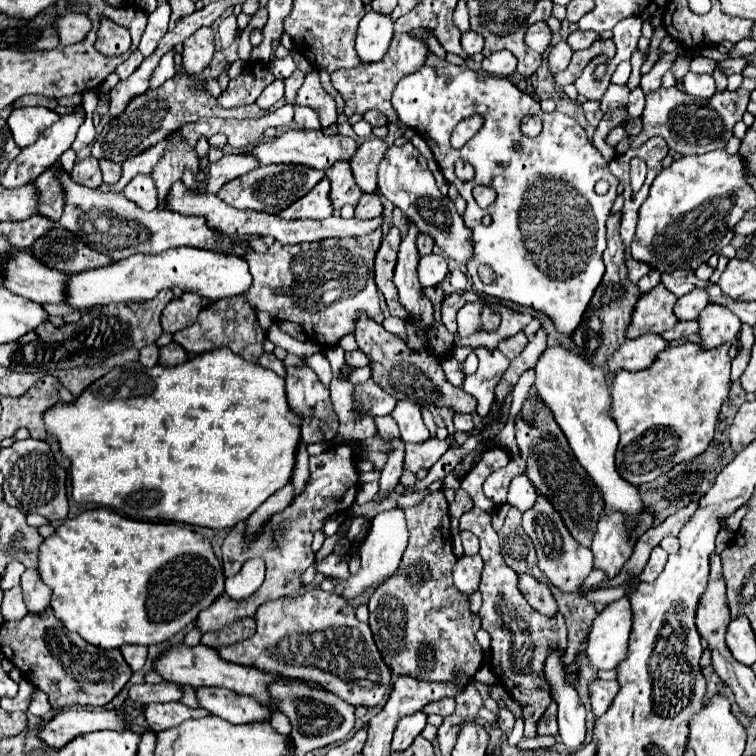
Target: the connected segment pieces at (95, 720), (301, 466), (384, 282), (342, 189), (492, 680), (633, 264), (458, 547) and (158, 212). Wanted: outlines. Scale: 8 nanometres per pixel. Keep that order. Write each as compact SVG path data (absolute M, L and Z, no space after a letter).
M70 708L66 712L54 714L46 724L42 724L38 738L50 748L62 748L74 736L96 732L96 730L126 730L124 716L114 710L88 710Z
M302 444L298 448L298 458L296 458L296 468L292 474L292 484L294 484L294 494L298 496L298 492L302 492L302 488L306 486L310 472L308 472L308 452L306 452L306 444Z
M390 228L390 232L382 238L380 250L376 252L376 264L374 264L374 274L376 276L374 276L374 282L376 282L378 290L384 294L390 314L396 316L396 318L406 320L406 318L410 318L410 314L398 302L398 290L394 288L394 282L392 282L398 246L400 246L400 232L398 232L398 228Z
M338 160L338 164L332 164L332 168L326 176L330 180L330 200L332 200L334 210L340 210L346 204L350 204L350 206L358 204L362 190L356 186L354 176L350 174L348 162Z
M480 666L478 672L470 678L470 684L472 684L474 680L480 680L480 682L486 684L486 686L494 686L494 684L496 684L496 676L492 674L492 668L490 668L490 666Z
M630 254L626 256L626 268L628 268L628 274L630 274L630 280L632 280L632 282L638 282L646 272L652 270L648 264L642 264L642 262L632 260Z
M458 488L456 490L456 498L454 502L450 504L450 530L452 530L452 544L454 544L454 554L460 558L464 552L462 552L462 544L460 544L460 530L458 530L458 520L460 516L468 510L468 508L474 508L474 502L470 500L470 496Z
M60 166L56 168L56 172L58 172L58 180L62 180L62 190L66 192L66 204L64 204L60 224L66 230L78 234L86 242L86 246L110 256L112 260L122 260L138 252L158 254L178 246L194 246L194 248L206 248L206 250L214 250L222 246L222 252L232 248L232 242L228 238L220 242L218 232L210 230L206 222L198 216L182 216L162 208L144 212L134 202L126 200L122 192L90 190L82 184L72 182L70 176Z

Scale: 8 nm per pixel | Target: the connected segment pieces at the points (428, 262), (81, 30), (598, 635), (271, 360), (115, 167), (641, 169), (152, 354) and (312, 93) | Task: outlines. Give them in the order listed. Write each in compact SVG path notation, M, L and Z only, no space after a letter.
M428 254L420 258L420 284L438 286L448 274L446 258L440 254Z
M66 12L64 16L58 18L56 24L58 24L58 34L60 34L60 44L64 46L82 42L92 28L90 18L86 14L76 14L76 12Z
M624 596L610 602L594 620L588 634L586 656L598 670L612 670L626 658L628 636L632 630L632 608Z
M264 352L262 356L260 356L260 360L258 360L264 368L270 368L270 370L274 370L278 376L282 376L284 378L284 364L274 356L274 354L270 354L270 352Z
M102 160L100 168L102 168L102 176L104 176L106 184L112 186L112 184L116 184L120 180L120 174L122 174L122 166L120 164L110 162L110 160Z
M640 159L633 160L630 164L631 170L630 174L632 174L632 188L634 190L640 190L642 188L642 184L644 184L644 178L646 178L646 163L643 164L643 161Z
M152 344L152 346L146 346L144 350L140 350L140 364L144 368L152 368L158 364L158 346Z
M310 72L302 84L302 88L298 90L298 96L296 96L296 102L298 104L304 104L304 106L310 106L318 112L320 116L320 126L322 130L326 130L328 126L336 124L336 102L332 96L328 96L324 92L324 88L320 86L320 80L318 80L318 72Z

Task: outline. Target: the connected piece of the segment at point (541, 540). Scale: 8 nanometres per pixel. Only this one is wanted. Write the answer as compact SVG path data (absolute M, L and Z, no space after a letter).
M538 496L534 508L524 512L522 528L530 536L530 540L534 542L534 548L536 548L536 554L538 554L538 568L544 572L544 576L550 580L550 584L556 586L562 592L568 592L568 594L576 592L584 584L590 570L594 568L592 566L594 556L588 548L580 546L570 536L570 532L566 530L560 514L552 508L552 504L544 496Z

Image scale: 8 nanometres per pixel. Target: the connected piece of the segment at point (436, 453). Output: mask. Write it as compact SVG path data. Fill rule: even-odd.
M452 436L442 438L430 438L422 444L406 444L406 458L404 464L410 470L420 470L420 468L432 468L434 462L452 446Z

